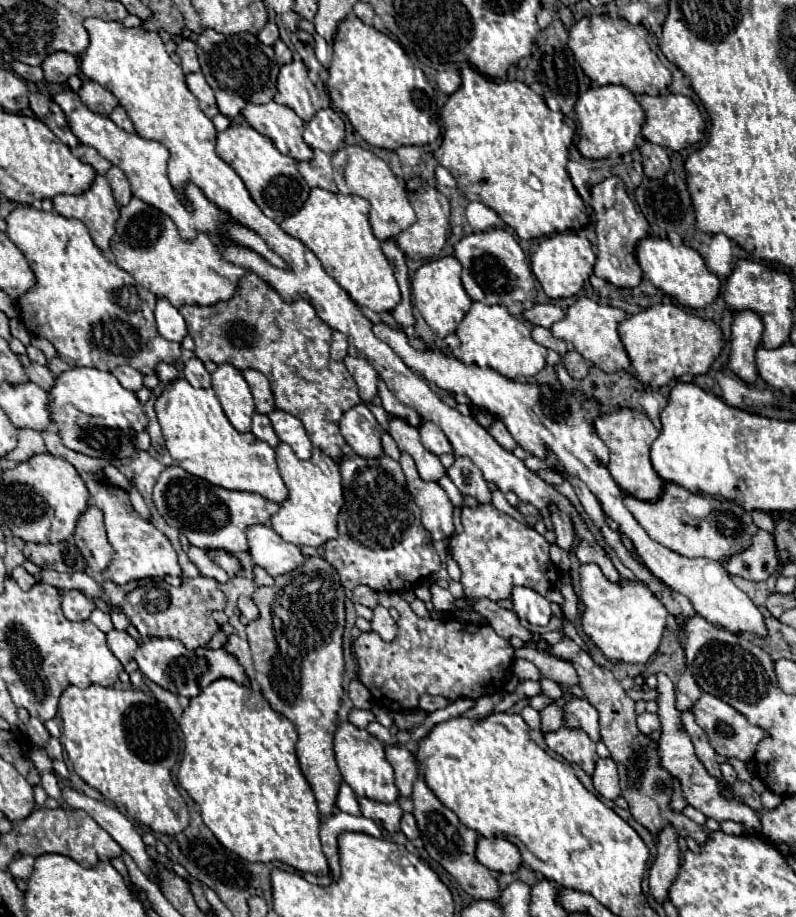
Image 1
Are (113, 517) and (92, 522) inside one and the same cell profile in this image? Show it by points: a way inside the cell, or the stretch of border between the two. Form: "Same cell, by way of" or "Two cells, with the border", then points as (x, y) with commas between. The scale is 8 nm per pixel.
Two cells, with the border (89, 504), (101, 509), (108, 541), (113, 549), (110, 564), (103, 572)

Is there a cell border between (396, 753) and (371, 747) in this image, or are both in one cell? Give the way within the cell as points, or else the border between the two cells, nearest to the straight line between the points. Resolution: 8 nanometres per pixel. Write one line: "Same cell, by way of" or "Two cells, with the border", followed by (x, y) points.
Two cells, with the border (385, 744), (386, 759), (394, 768), (395, 784), (400, 792), (400, 798)

